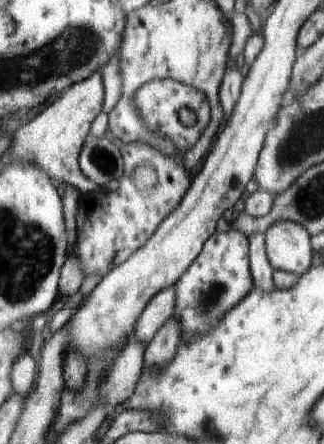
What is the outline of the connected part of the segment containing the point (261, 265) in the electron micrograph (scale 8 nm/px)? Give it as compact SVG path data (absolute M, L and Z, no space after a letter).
M253 234L248 237L249 240L249 261L251 277L254 289L268 292L275 288L272 279L273 267L269 263L266 254L264 235Z

